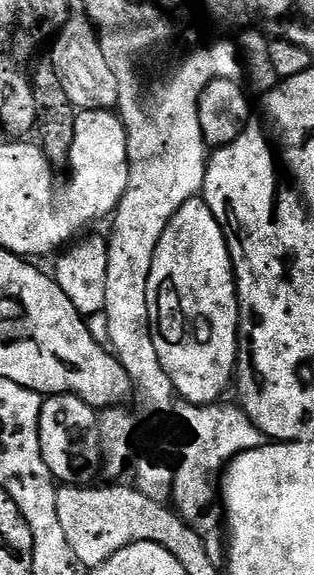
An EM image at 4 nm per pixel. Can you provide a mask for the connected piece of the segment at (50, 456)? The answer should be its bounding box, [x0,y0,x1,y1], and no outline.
[40,395,102,485]

